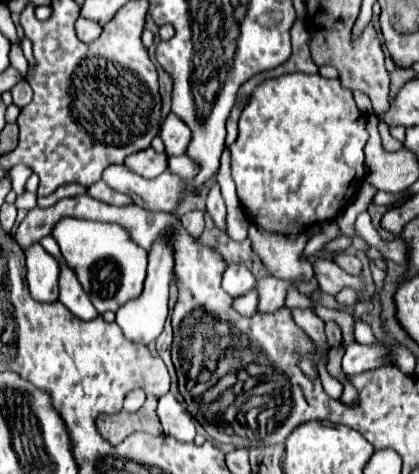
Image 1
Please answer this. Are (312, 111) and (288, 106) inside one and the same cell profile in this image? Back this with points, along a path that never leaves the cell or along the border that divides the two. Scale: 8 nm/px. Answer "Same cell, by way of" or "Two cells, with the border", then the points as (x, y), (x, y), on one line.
Same cell, by way of (300, 107)

